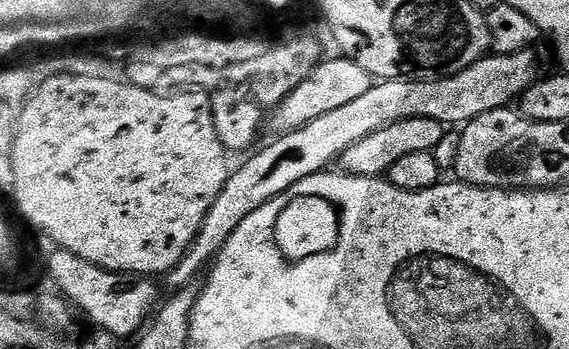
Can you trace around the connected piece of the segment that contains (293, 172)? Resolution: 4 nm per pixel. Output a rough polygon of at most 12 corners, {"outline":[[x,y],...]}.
{"outline":[[533,50],[455,76],[373,84],[230,173],[178,290],[247,216],[399,120],[464,124],[538,81]]}

